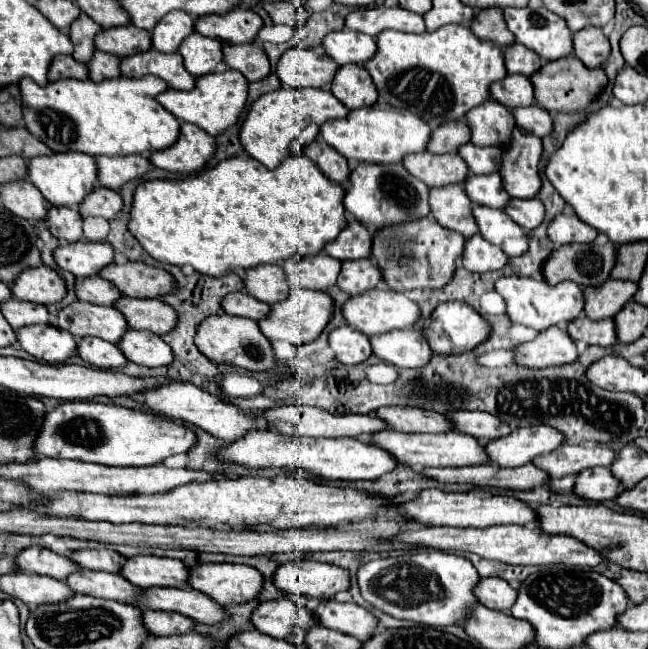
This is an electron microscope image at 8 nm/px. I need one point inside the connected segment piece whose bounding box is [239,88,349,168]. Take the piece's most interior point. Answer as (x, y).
(274, 119)

